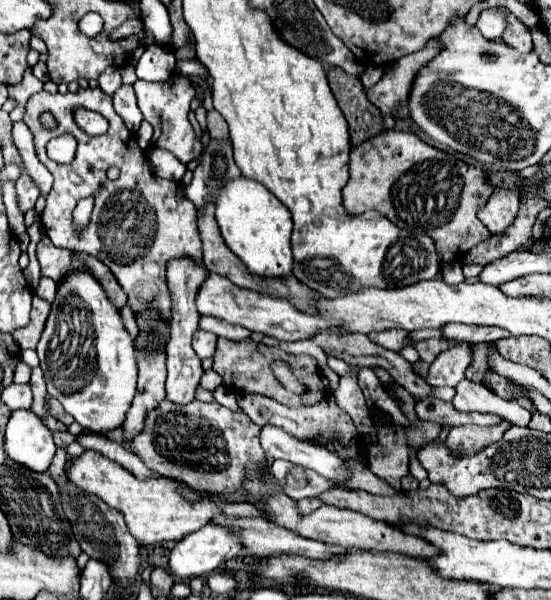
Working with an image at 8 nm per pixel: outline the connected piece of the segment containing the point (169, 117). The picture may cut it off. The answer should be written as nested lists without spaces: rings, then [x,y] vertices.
[[[172,75],[168,81],[162,83],[146,83],[146,81],[136,81],[134,83],[136,97],[138,97],[138,107],[144,115],[146,121],[152,123],[154,127],[154,137],[152,143],[156,147],[172,151],[182,163],[194,161],[200,153],[196,153],[196,133],[188,121],[190,113],[190,103],[194,99],[194,87],[192,83],[182,77],[182,75]]]

